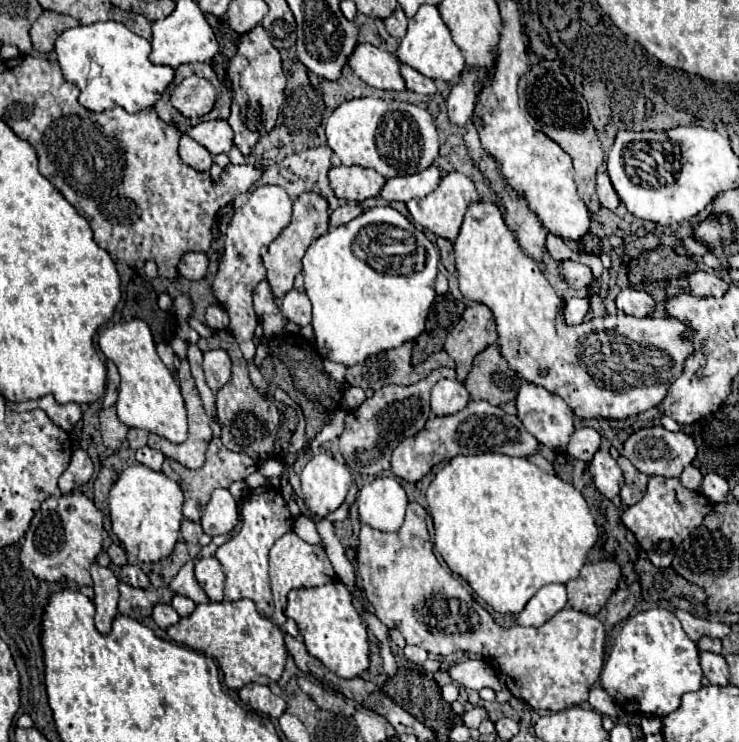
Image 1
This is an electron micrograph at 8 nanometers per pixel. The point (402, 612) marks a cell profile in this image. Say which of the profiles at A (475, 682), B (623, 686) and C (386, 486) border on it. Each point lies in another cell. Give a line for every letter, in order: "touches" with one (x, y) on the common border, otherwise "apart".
A: touches (493, 667)
B: touches (601, 670)
C: touches (389, 532)

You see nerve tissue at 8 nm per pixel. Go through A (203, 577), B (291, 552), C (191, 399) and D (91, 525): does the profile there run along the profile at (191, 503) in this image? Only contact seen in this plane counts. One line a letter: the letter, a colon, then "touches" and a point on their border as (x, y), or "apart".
A: apart
B: apart
C: touches (187, 466)
D: apart

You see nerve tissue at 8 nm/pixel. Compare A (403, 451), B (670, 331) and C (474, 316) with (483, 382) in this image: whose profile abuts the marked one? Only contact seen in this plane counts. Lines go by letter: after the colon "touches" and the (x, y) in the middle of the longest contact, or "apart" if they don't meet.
A: touches (485, 400)
B: touches (507, 364)
C: touches (472, 363)

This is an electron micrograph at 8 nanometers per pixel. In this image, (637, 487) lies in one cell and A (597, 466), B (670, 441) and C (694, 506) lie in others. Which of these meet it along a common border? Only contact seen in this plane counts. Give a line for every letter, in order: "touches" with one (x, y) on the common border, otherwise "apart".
A: touches (623, 478)
B: touches (635, 466)
C: touches (639, 500)

